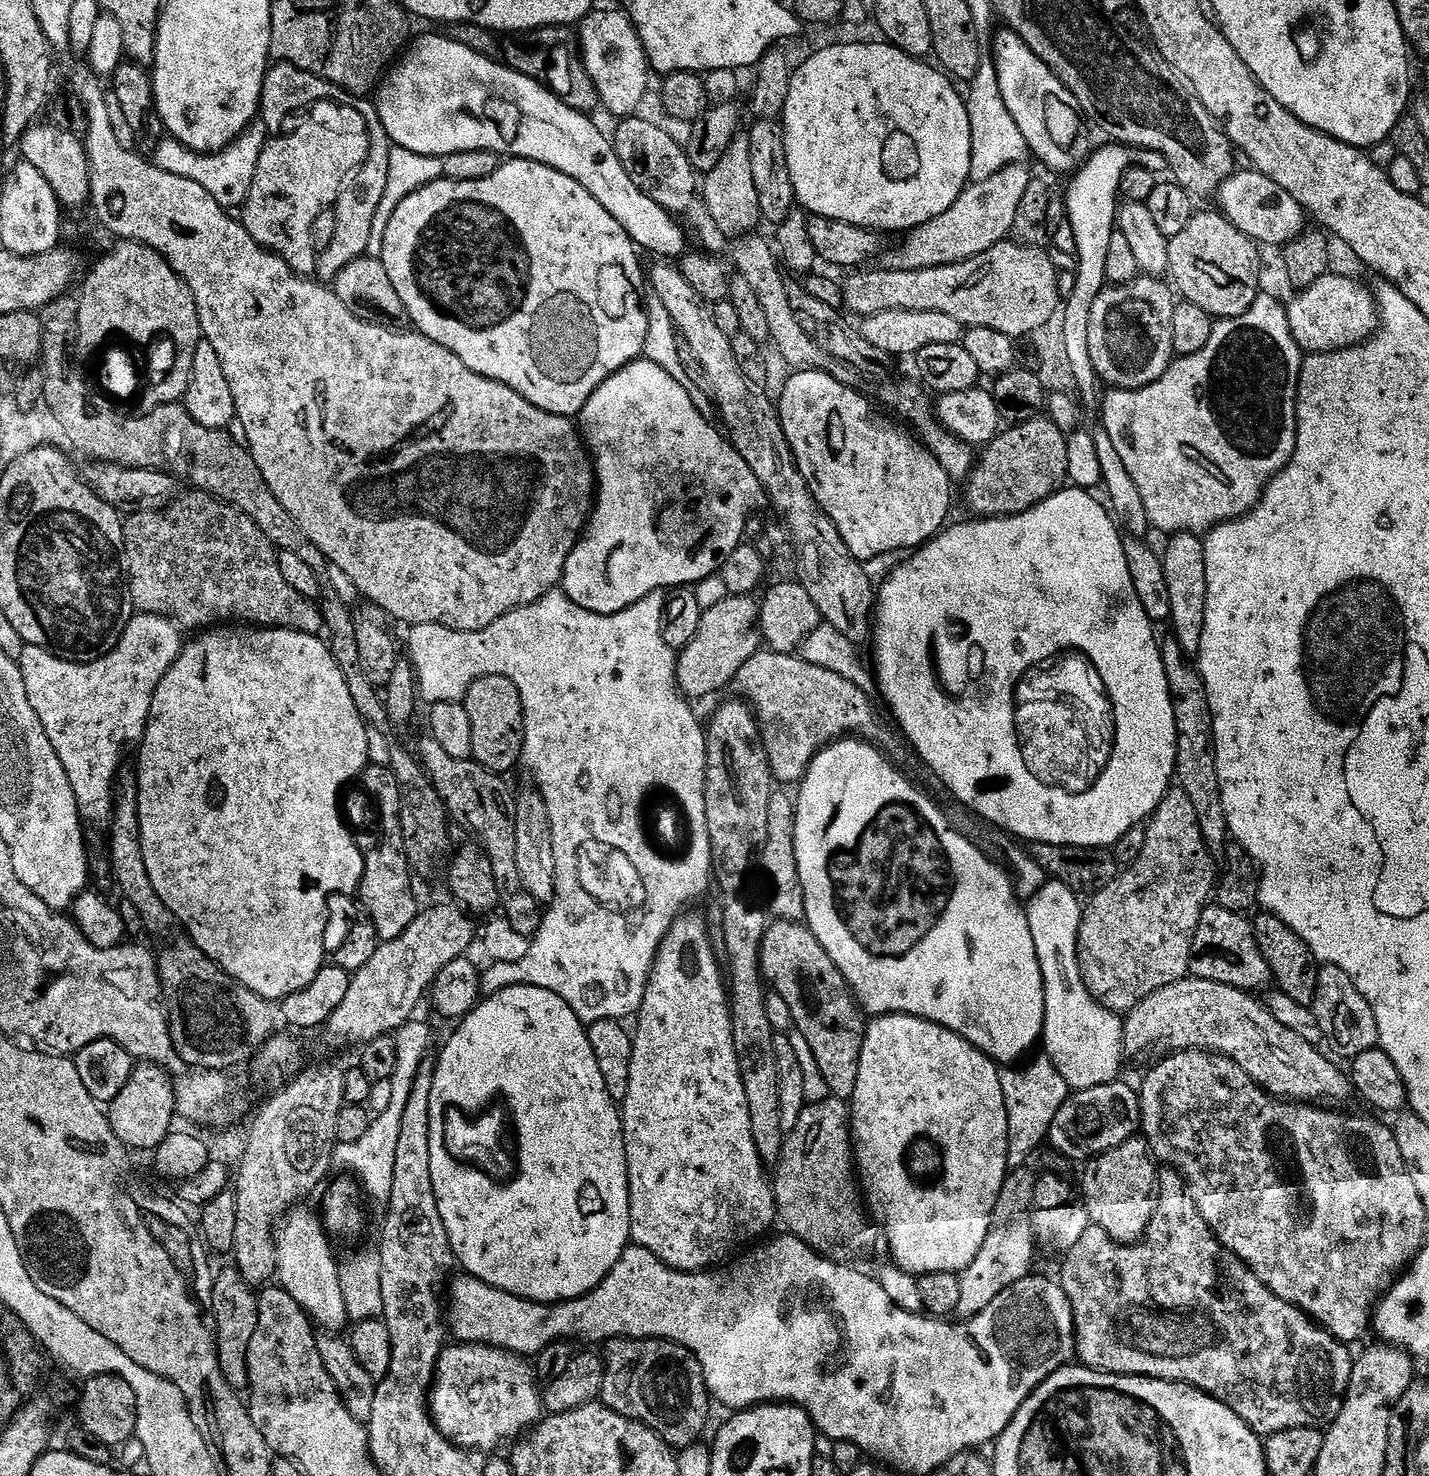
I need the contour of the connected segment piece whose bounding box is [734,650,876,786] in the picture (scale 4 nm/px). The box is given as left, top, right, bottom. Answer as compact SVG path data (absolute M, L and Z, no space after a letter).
M771 650L756 652L738 670L734 684L745 692L743 695L756 713L768 761L781 785L799 785L821 748L849 734L872 738L876 732L876 712L872 709L875 707L868 695L840 674L814 666L799 655Z

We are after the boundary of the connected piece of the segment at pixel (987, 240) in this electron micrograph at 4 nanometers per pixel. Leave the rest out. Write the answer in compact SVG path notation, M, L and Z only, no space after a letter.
M1027 163L1011 164L1006 170L998 170L998 174L986 178L986 182L969 183L950 210L907 233L908 241L901 246L897 256L889 258L887 267L901 272L917 272L923 268L941 268L944 264L961 264L996 244L1005 243L1013 235L1018 206L1022 206L1026 190L1034 184L1028 167Z

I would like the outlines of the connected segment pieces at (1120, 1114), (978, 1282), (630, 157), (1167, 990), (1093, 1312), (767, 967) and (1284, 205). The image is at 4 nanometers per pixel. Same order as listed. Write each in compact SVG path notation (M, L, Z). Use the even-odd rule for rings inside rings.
M1124 1083L1103 1084L1090 1090L1073 1091L1050 1126L1050 1144L1062 1155L1083 1161L1085 1158L1095 1158L1102 1152L1109 1152L1133 1139L1141 1131L1140 1094L1135 1087L1131 1088Z
M1029 1213L1013 1214L1010 1217L995 1219L988 1231L987 1240L982 1244L978 1256L960 1277L958 1306L955 1315L961 1320L970 1320L994 1302L1002 1291L1012 1288L1015 1282L1031 1275L1032 1262L1038 1245L1032 1228Z
M633 114L617 123L620 125L616 128L616 136L614 135L614 147L618 158L626 174L634 178L634 186L638 186L638 190L645 192L654 202L658 202L658 206L673 214L688 212L692 208L692 203L695 200L697 203L698 200L698 173L692 169L692 164L688 161L688 153L682 147L681 141L679 144L666 129L659 128L654 121L643 120L642 117L643 115Z
M1185 978L1150 994L1127 1013L1124 1020L1123 1051L1132 1056L1139 1052L1148 1052L1151 1048L1168 1048L1164 1050L1203 1050L1214 1052L1233 1060L1246 1074L1250 1074L1253 1082L1260 1085L1265 1092L1276 1098L1295 1098L1300 1102L1312 1102L1316 1092L1320 1096L1344 1096L1350 1092L1350 1080L1344 1076L1323 1056L1321 1049L1305 1038L1300 1038L1294 1031L1282 1026L1271 1010L1265 1007L1253 993L1243 988L1226 986L1209 980ZM1288 1056L1288 1072L1276 1072L1276 1064L1280 1064Z
M1167 1166L1161 1167L1156 1173L1156 1191L1154 1193L1154 1207L1152 1210L1152 1217L1148 1223L1148 1228L1144 1232L1144 1239L1135 1244L1120 1244L1117 1240L1112 1240L1110 1234L1106 1234L1106 1230L1102 1230L1097 1224L1091 1223L1089 1228L1083 1231L1082 1238L1074 1244L1063 1257L1064 1265L1060 1268L1060 1276L1058 1275L1058 1283L1063 1288L1064 1293L1070 1298L1072 1303L1072 1313L1076 1319L1076 1356L1079 1363L1086 1368L1092 1368L1095 1372L1109 1372L1110 1374L1118 1374L1119 1376L1149 1376L1155 1380L1174 1380L1178 1384L1190 1384L1193 1388L1201 1388L1208 1395L1214 1397L1216 1400L1221 1400L1226 1406L1230 1406L1230 1410L1234 1410L1234 1414L1238 1414L1238 1418L1242 1418L1242 1422L1246 1422L1257 1432L1261 1437L1267 1438L1273 1436L1275 1432L1281 1432L1287 1428L1320 1428L1327 1425L1337 1414L1342 1410L1344 1401L1342 1397L1348 1391L1348 1383L1352 1377L1352 1365L1354 1363L1354 1356L1351 1356L1349 1349L1341 1344L1339 1340L1335 1340L1331 1334L1325 1332L1319 1324L1315 1323L1312 1317L1304 1313L1301 1308L1295 1308L1290 1302L1286 1302L1282 1298L1278 1298L1272 1293L1267 1286L1258 1279L1257 1276L1251 1272L1245 1261L1240 1260L1232 1252L1229 1252L1223 1244L1217 1240L1216 1235L1212 1233L1212 1228L1202 1218L1202 1214L1198 1214L1198 1206L1194 1206L1194 1202L1188 1197L1188 1185L1184 1183L1183 1176L1174 1168Z
M777 919L767 925L767 932L759 950L760 971L778 995L784 999L784 1004L796 1015L798 1031L806 1036L813 1050L813 1058L820 1065L825 1076L826 1085L832 1094L851 1094L856 1085L860 1051L864 1045L866 1020L854 999L854 993L848 986L848 981L838 970L836 963L826 954L826 950L818 942L818 938L803 923L794 920Z
M1237 170L1230 179L1222 182L1218 189L1220 196L1219 211L1242 234L1255 240L1261 246L1280 244L1287 246L1305 231L1306 213L1304 208L1278 186L1278 182L1270 182L1261 172L1255 170Z

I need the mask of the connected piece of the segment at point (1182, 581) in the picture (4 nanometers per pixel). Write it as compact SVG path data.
M1177 532L1171 537L1168 549L1163 549L1162 559L1166 570L1166 586L1170 590L1172 607L1171 627L1176 627L1174 639L1184 647L1185 653L1196 654L1200 650L1200 639L1204 629L1204 607L1206 606L1206 558L1204 541L1190 532Z

